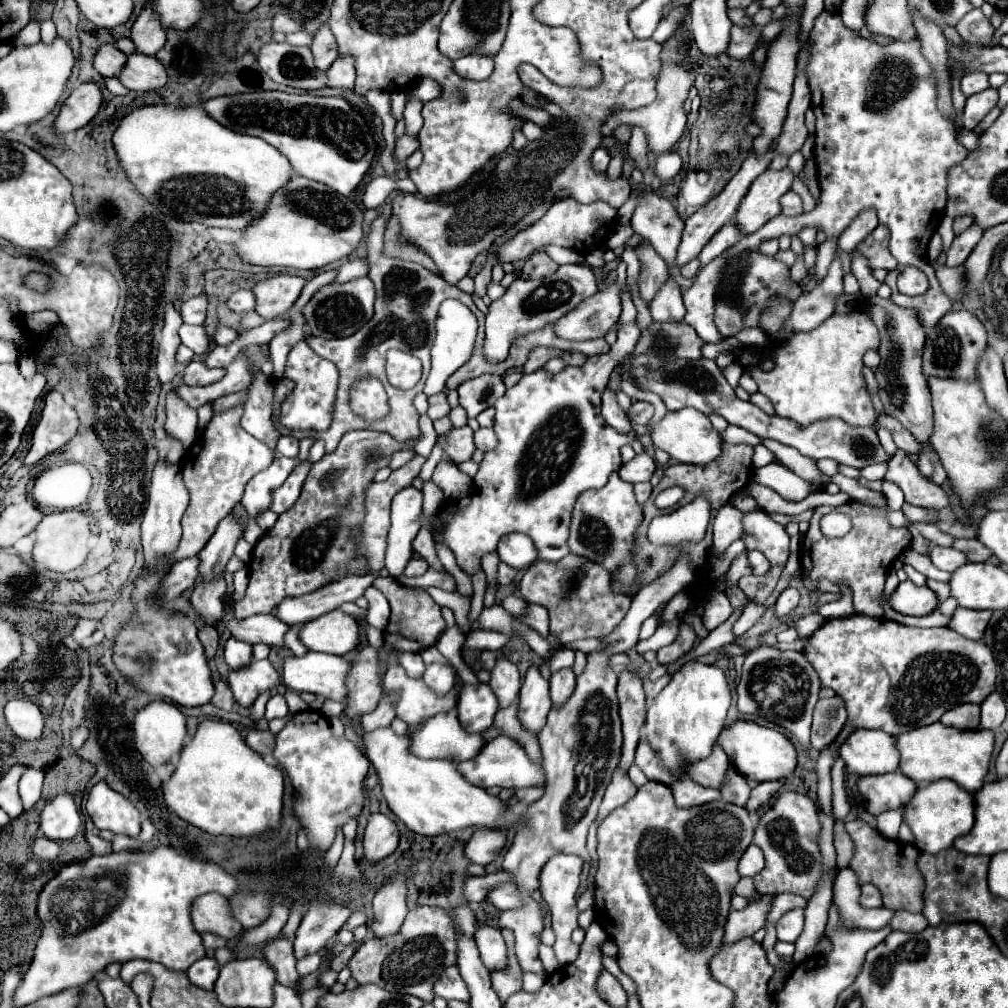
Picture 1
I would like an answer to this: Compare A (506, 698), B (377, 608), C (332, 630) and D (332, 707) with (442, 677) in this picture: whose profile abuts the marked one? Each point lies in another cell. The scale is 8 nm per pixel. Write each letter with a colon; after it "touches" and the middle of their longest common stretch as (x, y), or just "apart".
A: apart
B: apart
C: apart
D: apart

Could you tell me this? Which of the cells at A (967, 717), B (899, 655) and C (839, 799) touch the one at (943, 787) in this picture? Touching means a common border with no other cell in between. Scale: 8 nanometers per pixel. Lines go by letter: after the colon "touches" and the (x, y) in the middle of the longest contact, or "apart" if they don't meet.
A: apart
B: apart
C: apart

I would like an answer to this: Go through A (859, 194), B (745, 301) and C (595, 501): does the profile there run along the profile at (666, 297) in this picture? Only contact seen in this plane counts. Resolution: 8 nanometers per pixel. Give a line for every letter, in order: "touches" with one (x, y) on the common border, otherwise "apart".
A: touches (684, 305)
B: apart
C: apart

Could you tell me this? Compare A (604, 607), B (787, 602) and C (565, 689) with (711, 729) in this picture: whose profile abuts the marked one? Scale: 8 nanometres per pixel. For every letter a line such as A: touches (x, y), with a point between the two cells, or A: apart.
A: apart
B: apart
C: apart

